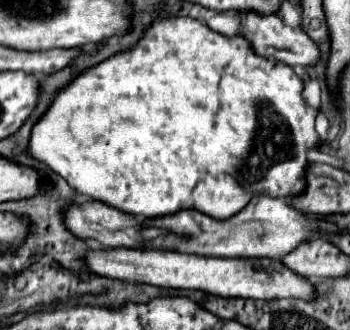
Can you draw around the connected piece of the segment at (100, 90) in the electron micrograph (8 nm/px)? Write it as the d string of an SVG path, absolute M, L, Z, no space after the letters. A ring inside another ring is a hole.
M158 18L154 20L154 24L146 30L144 38L132 50L116 54L100 62L98 66L88 68L74 80L74 84L68 84L68 88L56 94L48 112L32 128L28 152L36 160L50 166L56 174L60 174L80 194L112 204L114 208L120 208L124 212L132 212L134 216L140 216L142 220L176 214L188 208L200 210L202 214L214 216L216 220L226 220L234 216L236 212L240 212L240 208L244 208L248 200L252 200L254 196L266 194L266 196L276 196L276 198L278 196L292 198L304 192L306 188L304 178L310 164L306 152L312 148L318 148L322 138L316 134L316 128L314 128L314 122L320 110L304 102L302 90L304 90L304 82L292 68L258 56L246 38L222 36L210 30L206 24L192 18Z

